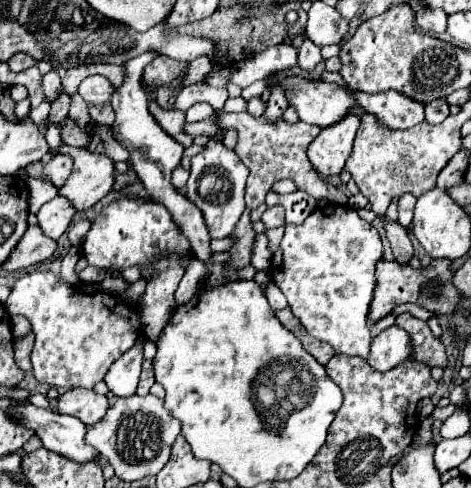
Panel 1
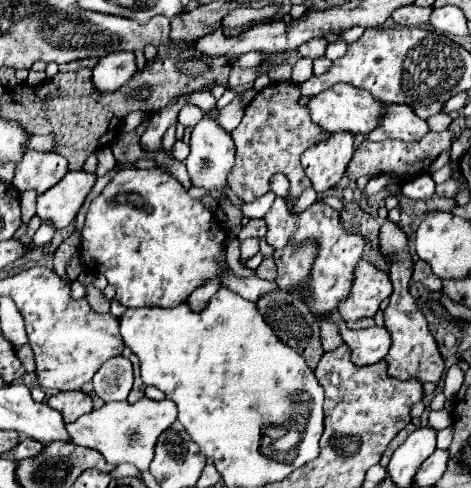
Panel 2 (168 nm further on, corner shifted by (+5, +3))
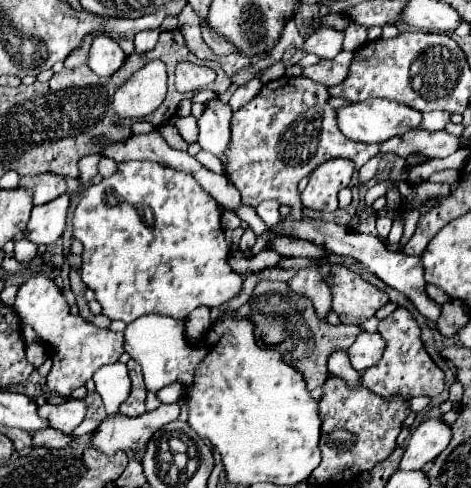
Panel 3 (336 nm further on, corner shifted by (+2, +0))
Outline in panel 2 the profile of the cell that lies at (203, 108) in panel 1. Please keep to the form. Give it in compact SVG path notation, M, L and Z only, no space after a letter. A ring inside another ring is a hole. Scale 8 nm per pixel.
M184 105L180 115L178 115L178 123L182 123L184 127L194 127L200 119L202 119L202 109L194 107L194 105Z

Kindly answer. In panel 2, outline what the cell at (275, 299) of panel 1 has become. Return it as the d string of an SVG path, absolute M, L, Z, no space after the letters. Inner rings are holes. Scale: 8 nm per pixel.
M120 169L104 191L92 199L86 211L86 223L82 229L82 261L86 269L102 273L116 289L114 299L124 307L176 307L184 303L190 293L202 287L206 281L220 277L222 287L242 295L248 301L258 301L264 293L278 285L264 279L238 277L226 263L226 227L212 217L212 211L204 209L200 199L188 195L188 189L180 185L172 175L154 169Z

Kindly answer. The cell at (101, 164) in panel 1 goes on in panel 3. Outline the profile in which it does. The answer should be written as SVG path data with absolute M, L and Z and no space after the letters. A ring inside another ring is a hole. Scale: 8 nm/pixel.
M65 192L47 204L33 206L31 220L27 224L27 238L35 244L55 244L65 230L69 204L69 192Z

